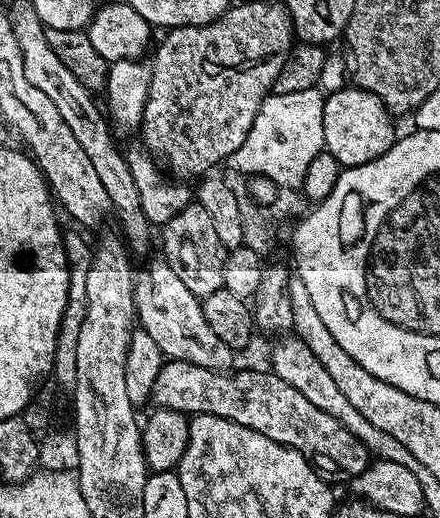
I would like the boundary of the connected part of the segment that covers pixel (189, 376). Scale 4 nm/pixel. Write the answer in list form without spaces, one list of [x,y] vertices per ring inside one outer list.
[[[164,360],[157,383],[153,383],[151,401],[161,409],[173,409],[188,415],[217,415],[233,423],[241,423],[241,427],[261,431],[265,439],[273,439],[273,443],[297,450],[320,474],[335,473],[336,479],[343,483],[351,482],[365,471],[369,464],[367,448],[345,427],[341,427],[333,415],[325,415],[325,411],[321,411],[321,407],[313,407],[301,391],[289,387],[285,379],[270,371],[262,373],[259,369],[243,369],[234,373],[209,370],[189,362]]]

